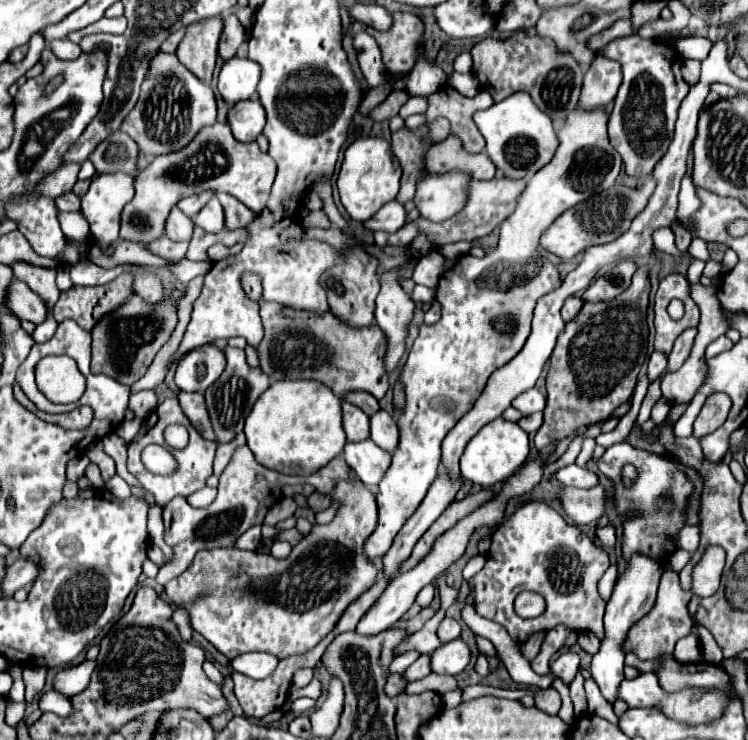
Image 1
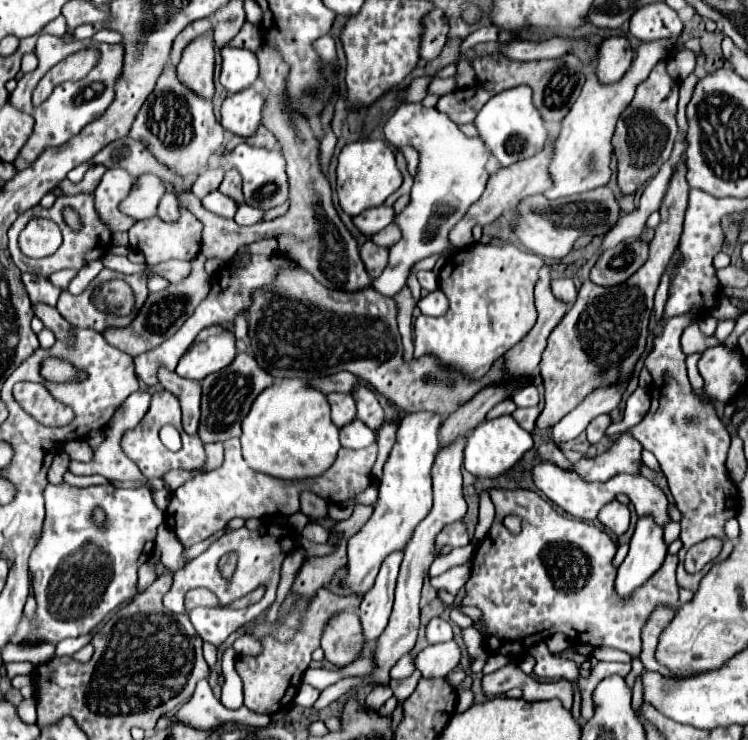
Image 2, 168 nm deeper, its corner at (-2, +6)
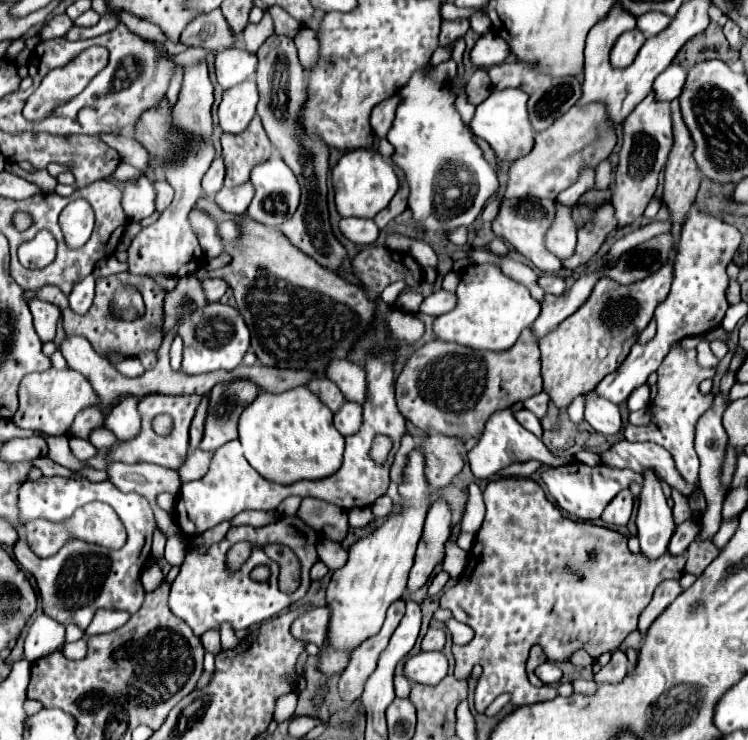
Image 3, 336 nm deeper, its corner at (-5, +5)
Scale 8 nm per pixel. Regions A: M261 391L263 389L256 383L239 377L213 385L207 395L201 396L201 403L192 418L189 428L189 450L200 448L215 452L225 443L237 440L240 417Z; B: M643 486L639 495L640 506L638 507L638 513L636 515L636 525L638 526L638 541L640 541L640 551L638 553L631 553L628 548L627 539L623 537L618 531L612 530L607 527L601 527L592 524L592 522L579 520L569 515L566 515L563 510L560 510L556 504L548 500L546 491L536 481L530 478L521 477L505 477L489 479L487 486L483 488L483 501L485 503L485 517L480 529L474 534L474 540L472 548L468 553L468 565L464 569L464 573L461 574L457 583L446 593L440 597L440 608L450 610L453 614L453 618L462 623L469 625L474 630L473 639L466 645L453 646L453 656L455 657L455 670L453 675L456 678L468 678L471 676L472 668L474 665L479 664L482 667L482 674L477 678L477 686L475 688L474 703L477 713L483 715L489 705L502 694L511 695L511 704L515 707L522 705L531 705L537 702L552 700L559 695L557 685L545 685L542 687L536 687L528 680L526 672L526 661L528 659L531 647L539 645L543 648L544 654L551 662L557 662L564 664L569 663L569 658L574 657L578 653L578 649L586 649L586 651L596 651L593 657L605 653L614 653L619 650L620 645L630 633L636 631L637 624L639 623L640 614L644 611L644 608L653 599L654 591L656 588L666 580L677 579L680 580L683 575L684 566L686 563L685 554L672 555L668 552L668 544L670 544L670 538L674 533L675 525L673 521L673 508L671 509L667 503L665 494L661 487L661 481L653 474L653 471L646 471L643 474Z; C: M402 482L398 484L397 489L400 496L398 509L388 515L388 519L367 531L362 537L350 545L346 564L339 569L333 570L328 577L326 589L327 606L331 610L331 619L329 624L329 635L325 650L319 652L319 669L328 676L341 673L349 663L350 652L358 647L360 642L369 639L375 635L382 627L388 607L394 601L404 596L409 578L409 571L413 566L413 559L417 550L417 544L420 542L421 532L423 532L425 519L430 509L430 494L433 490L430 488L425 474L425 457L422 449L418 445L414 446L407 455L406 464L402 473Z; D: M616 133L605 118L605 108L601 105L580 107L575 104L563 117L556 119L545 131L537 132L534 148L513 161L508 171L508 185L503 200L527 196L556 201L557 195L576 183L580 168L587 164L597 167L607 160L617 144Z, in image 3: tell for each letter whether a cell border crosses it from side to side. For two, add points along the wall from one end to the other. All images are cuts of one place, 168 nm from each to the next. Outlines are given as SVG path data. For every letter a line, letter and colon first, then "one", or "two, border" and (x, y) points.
A: two, border (206, 395), (207, 407), (203, 431), (198, 444), (199, 447)
B: two, border (639, 551), (648, 561), (653, 561), (664, 552), (667, 552)
C: one
D: one

